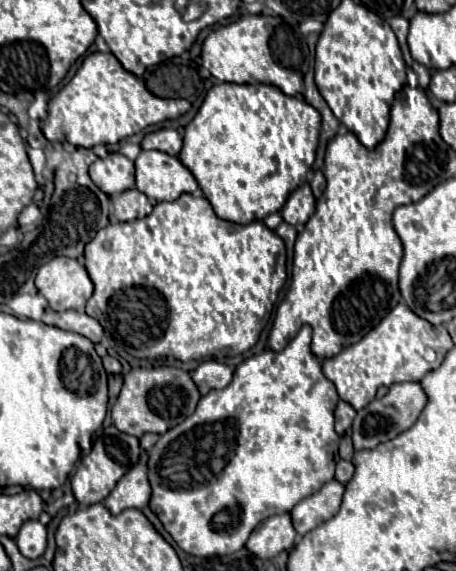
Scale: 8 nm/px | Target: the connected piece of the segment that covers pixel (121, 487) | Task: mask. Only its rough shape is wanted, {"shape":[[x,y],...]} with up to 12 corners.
{"shape":[[148,454],[106,498],[112,514],[144,508],[152,498]]}

